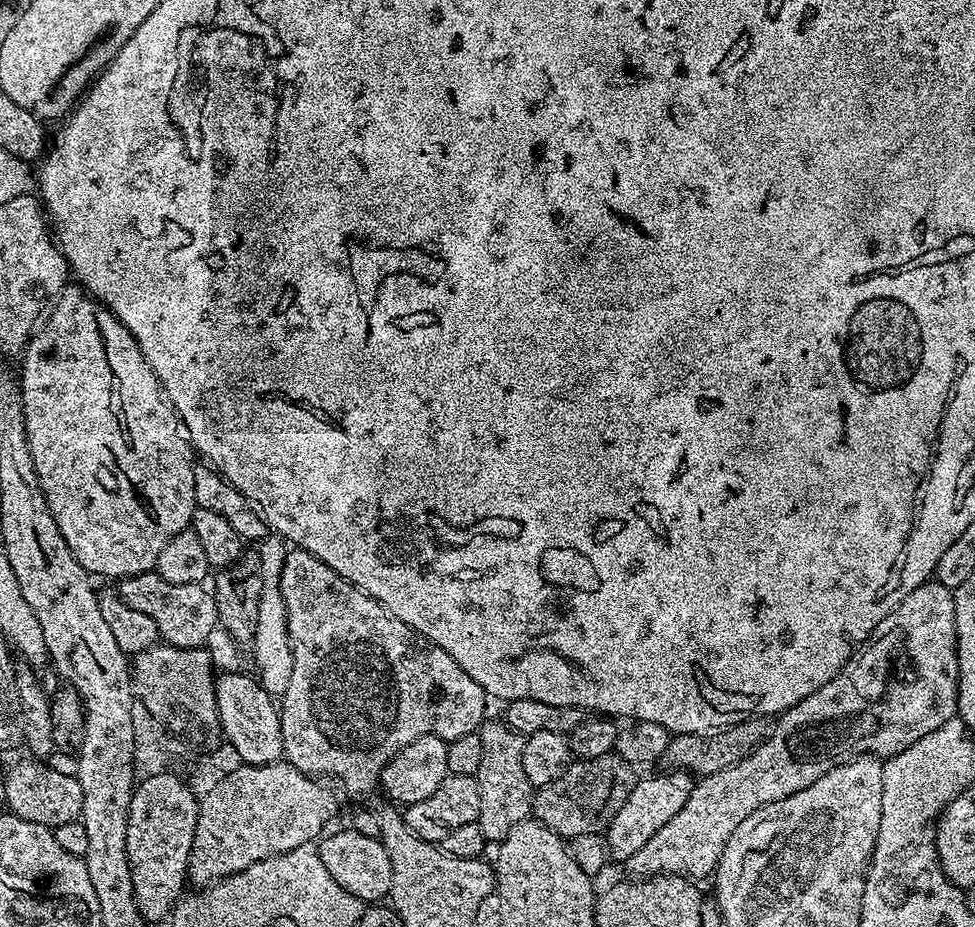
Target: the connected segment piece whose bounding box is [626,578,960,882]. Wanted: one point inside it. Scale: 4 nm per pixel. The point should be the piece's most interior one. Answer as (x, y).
(902, 681)

